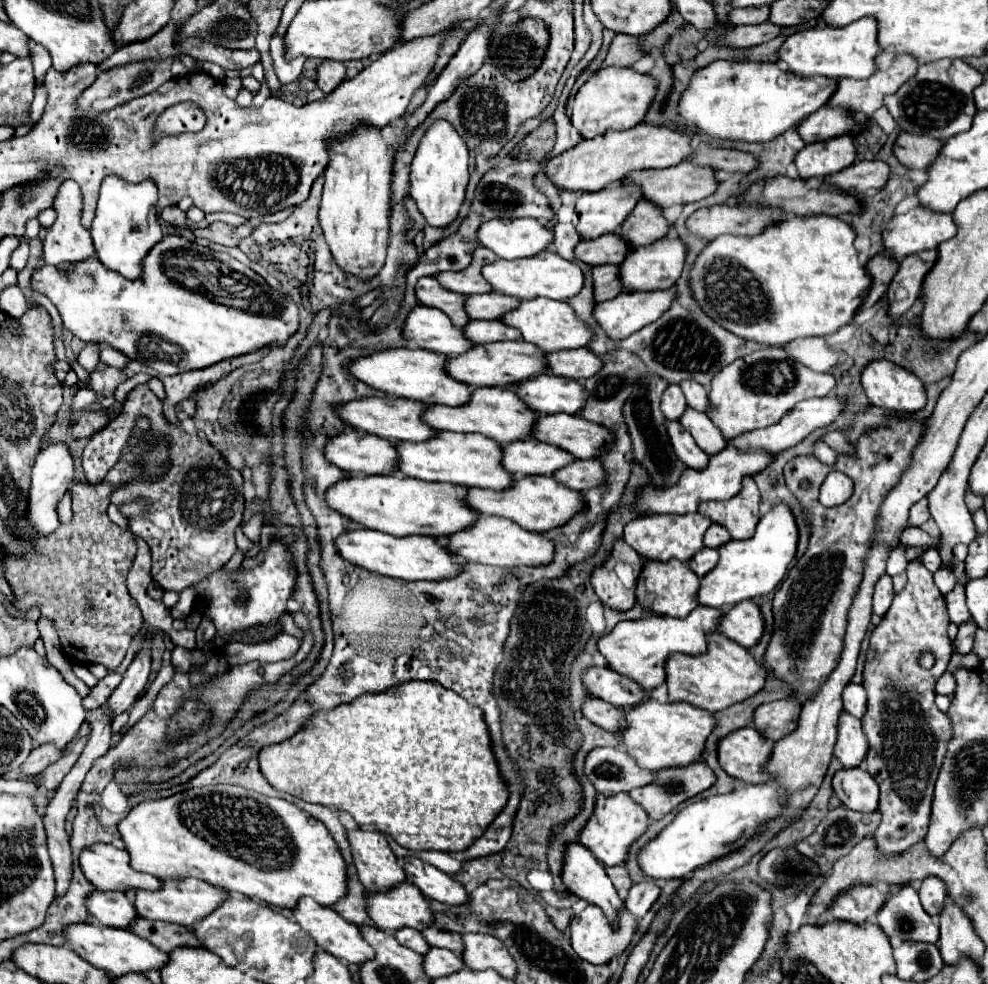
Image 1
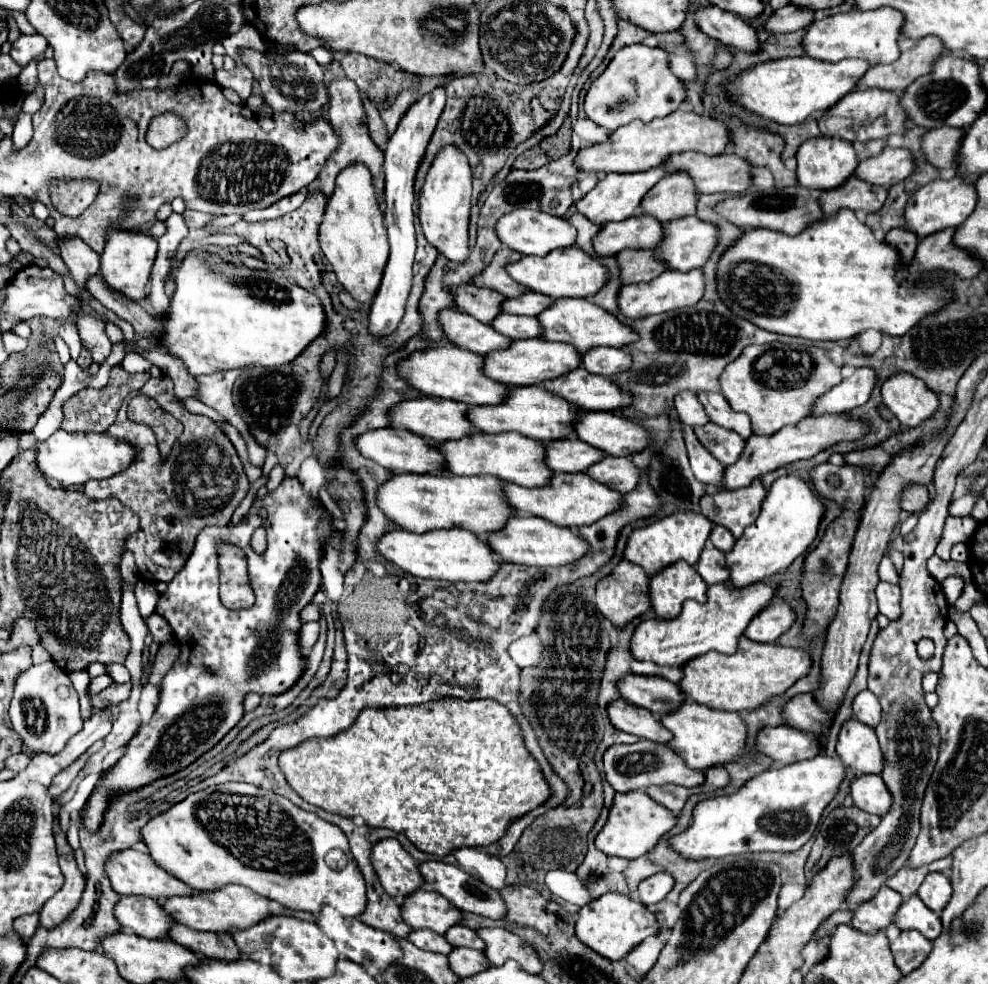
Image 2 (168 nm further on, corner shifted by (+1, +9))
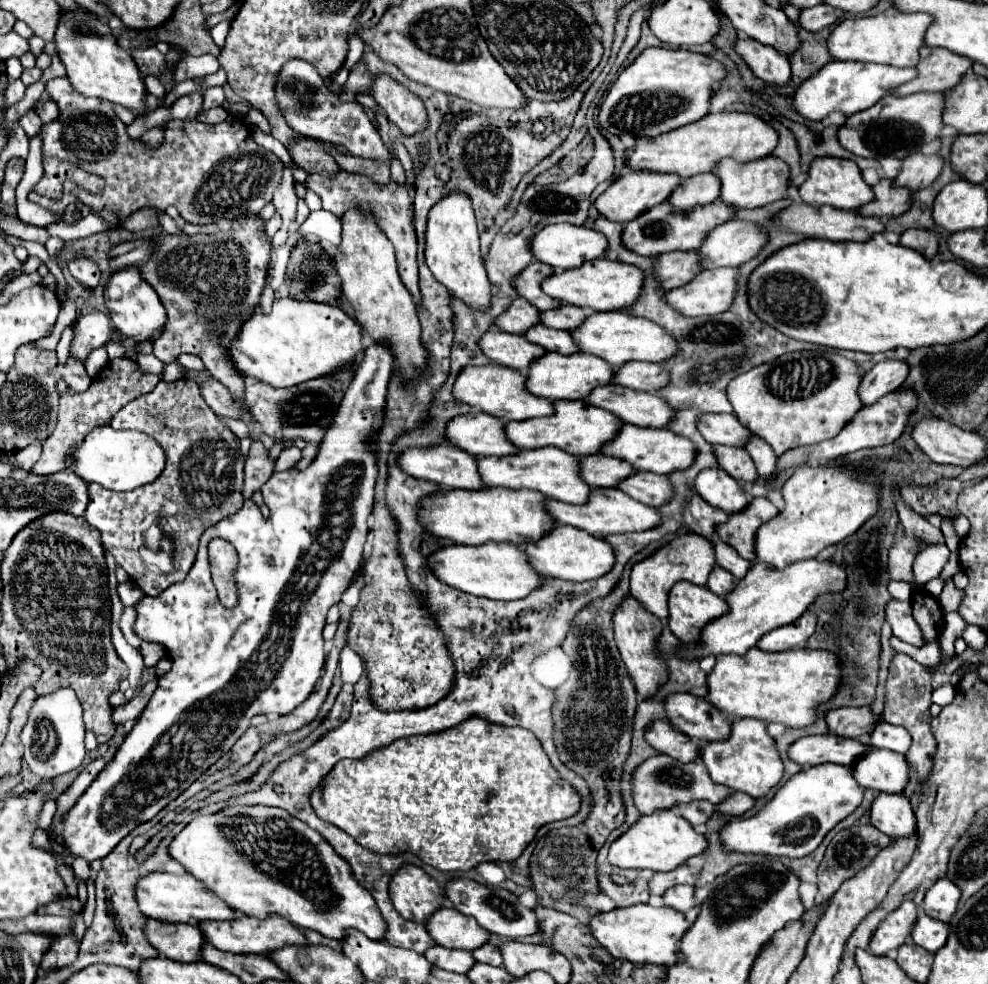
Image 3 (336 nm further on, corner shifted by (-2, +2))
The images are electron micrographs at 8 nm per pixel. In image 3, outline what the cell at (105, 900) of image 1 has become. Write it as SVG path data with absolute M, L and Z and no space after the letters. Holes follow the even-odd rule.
M148 920L148 940L166 958L174 962L198 962L206 938L198 926L168 926L166 922Z

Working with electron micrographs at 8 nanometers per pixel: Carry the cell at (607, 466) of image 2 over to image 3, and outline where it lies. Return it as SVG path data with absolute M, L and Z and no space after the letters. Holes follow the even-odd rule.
M636 472L632 478L628 478L628 482L622 482L618 488L630 494L632 498L654 508L668 504L674 494L668 476L660 476L652 472Z

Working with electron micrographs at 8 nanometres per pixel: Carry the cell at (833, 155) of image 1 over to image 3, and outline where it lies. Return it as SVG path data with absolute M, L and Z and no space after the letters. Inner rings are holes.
M818 158L812 162L808 180L800 186L800 196L806 204L820 208L820 206L832 206L838 210L858 210L866 202L874 200L872 188L862 180L860 168L852 160L840 160L840 158Z

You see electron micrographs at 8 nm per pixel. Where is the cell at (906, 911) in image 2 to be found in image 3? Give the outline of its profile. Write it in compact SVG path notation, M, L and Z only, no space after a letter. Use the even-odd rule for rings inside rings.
M922 914L912 930L912 940L914 944L926 948L930 954L936 954L948 940L948 924Z

